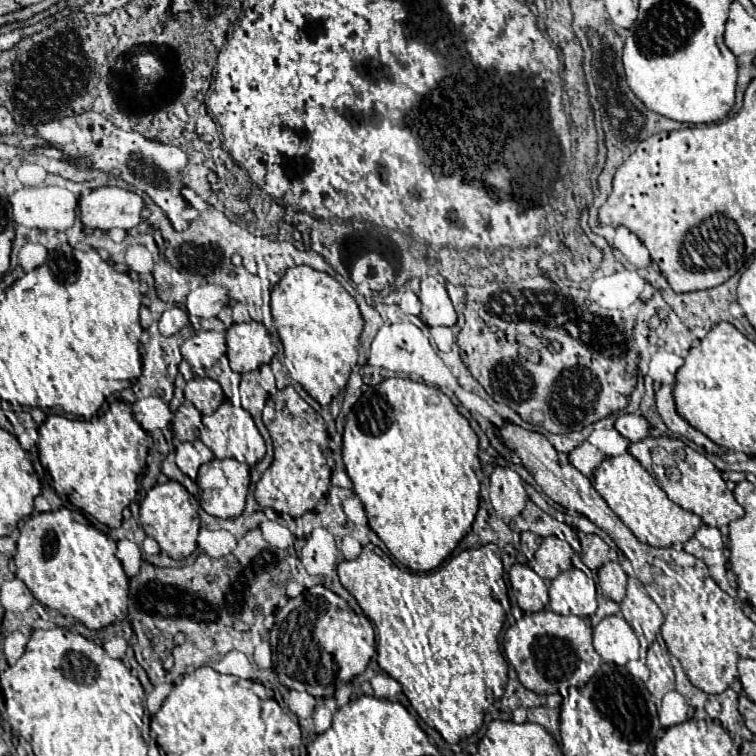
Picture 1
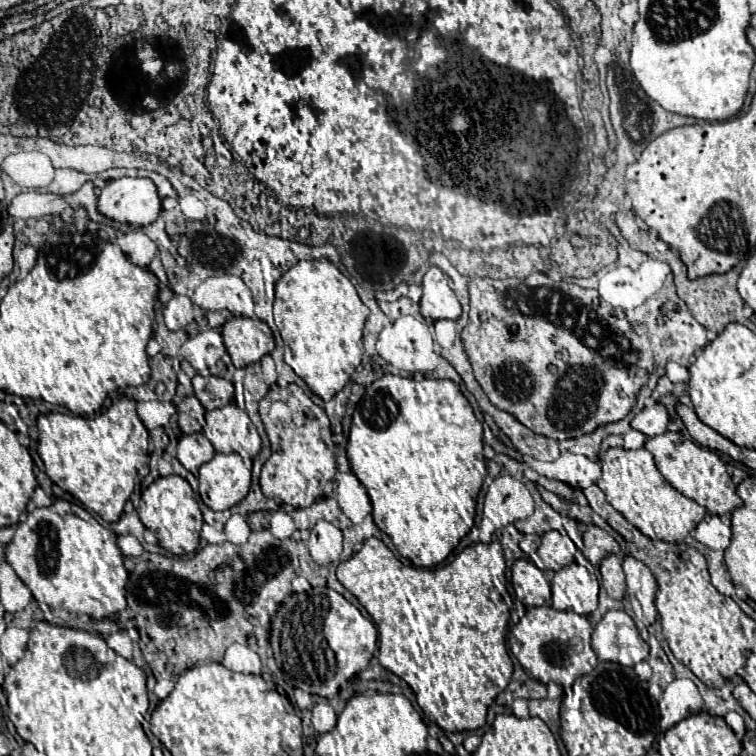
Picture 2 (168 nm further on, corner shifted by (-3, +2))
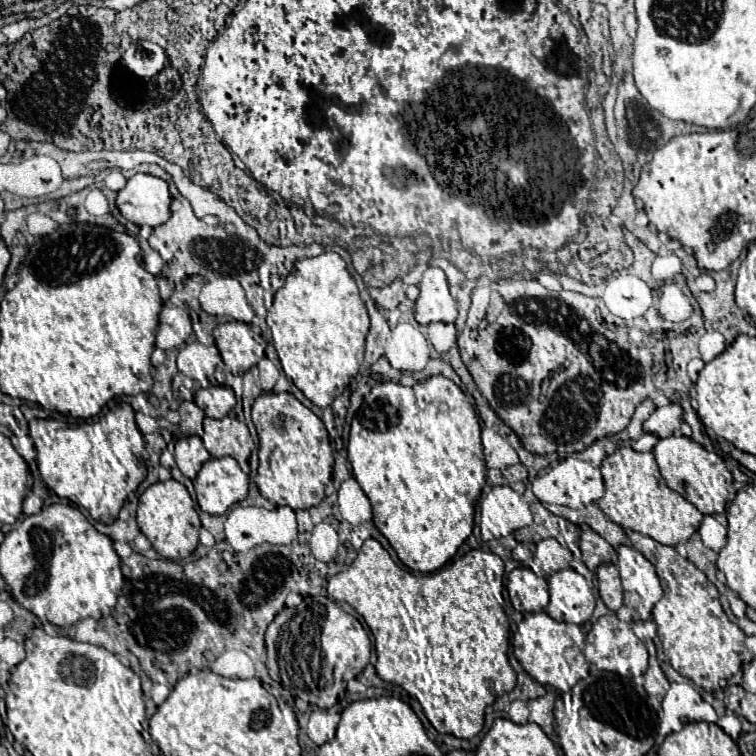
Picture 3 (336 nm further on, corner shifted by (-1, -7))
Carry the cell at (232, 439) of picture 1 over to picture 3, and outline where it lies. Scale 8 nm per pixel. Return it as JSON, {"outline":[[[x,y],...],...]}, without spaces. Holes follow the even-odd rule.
{"outline":[[[225,416],[221,420],[205,418],[203,420],[203,444],[213,458],[231,456],[239,464],[247,464],[251,450],[255,448],[251,434],[243,422],[235,416]]]}

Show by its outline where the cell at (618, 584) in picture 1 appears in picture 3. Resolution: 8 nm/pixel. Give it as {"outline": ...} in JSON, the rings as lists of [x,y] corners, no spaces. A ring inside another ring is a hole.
{"outline":[[[601,564],[597,568],[597,578],[599,578],[601,600],[609,610],[617,612],[623,606],[623,588],[617,568],[613,564]]]}

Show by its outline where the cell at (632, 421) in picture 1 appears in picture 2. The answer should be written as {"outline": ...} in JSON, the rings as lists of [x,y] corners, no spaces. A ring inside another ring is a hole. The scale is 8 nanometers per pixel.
{"outline":[[[655,403],[653,407],[645,407],[643,411],[639,411],[631,421],[631,427],[645,433],[647,437],[655,437],[667,431],[667,423],[669,423],[667,407],[661,403]]]}

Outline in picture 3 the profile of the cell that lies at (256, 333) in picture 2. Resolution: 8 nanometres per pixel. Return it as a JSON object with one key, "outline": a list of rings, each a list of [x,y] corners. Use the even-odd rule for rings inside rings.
{"outline":[[[225,322],[213,332],[221,358],[233,374],[243,374],[265,356],[267,342],[245,322]]]}

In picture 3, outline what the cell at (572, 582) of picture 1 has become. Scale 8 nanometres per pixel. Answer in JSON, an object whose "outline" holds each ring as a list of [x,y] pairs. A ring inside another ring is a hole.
{"outline":[[[569,566],[567,570],[555,572],[549,578],[551,602],[547,606],[547,614],[553,620],[583,624],[591,618],[599,595],[593,594],[594,572],[588,568],[587,572],[593,576],[585,576],[573,566]]]}

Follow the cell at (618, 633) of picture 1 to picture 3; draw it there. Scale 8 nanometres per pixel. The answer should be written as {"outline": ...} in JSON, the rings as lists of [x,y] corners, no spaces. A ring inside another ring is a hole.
{"outline":[[[615,614],[601,616],[591,632],[587,634],[587,646],[585,646],[585,658],[597,666],[599,670],[617,672],[621,676],[627,676],[636,685],[643,685],[645,682],[644,673],[648,668],[648,651],[645,644],[633,634],[633,622],[621,622]]]}

